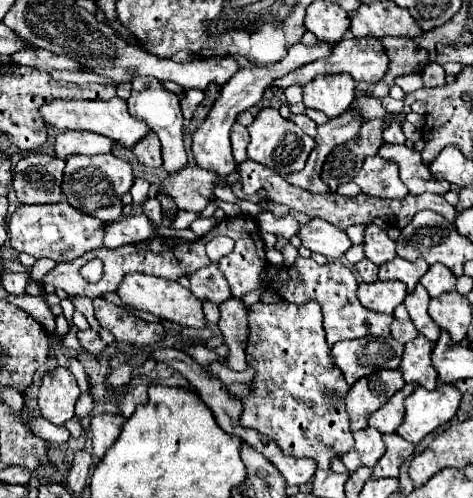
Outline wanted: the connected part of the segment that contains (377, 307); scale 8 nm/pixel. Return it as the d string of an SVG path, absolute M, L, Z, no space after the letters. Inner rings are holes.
M374 281L374 283L360 283L358 299L360 303L378 313L390 313L404 301L406 287L400 281Z

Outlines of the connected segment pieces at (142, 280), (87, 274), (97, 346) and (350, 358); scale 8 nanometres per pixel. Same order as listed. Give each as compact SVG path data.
M130 273L122 279L118 291L120 299L130 305L132 309L138 311L148 311L160 319L168 319L174 323L180 323L182 327L192 327L192 329L202 329L206 327L206 319L202 313L202 303L192 295L190 289L184 289L178 281L170 281L164 277L154 277L154 275L144 275L144 273Z
M98 259L88 261L88 263L80 269L80 275L82 275L86 281L90 281L90 283L102 279L102 273L104 273L104 269L102 269L102 263L100 263Z
M94 329L88 331L78 331L78 341L88 353L102 353L106 343L100 339L100 335Z
M362 337L336 343L330 349L330 357L334 365L342 371L344 379L354 385L358 379L374 371L396 369L400 365L402 349L402 343L396 343L392 337Z

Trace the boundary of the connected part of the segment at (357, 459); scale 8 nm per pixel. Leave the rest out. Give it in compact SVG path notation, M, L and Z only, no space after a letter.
M366 427L354 433L354 449L344 453L342 461L348 471L356 471L358 467L374 467L374 463L384 455L384 451L386 447L382 435L376 429Z

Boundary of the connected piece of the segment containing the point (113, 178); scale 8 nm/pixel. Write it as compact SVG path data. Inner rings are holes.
M108 153L108 155L70 155L64 169L64 199L78 211L96 215L104 223L114 223L122 217L122 195L134 185L134 173L130 163Z

